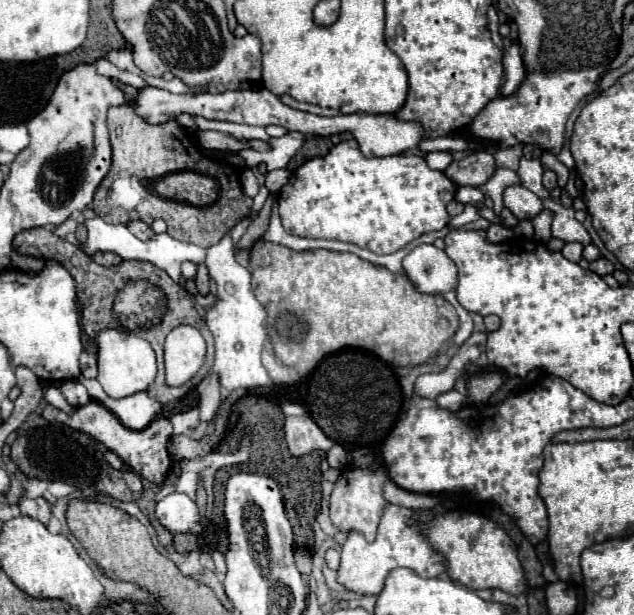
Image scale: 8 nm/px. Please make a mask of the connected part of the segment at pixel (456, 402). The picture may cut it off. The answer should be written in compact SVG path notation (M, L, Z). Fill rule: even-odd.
M450 390L450 392L446 392L446 394L440 394L436 400L438 400L438 404L440 404L442 408L458 410L458 408L462 408L462 406L464 406L466 396L462 396L458 390Z

